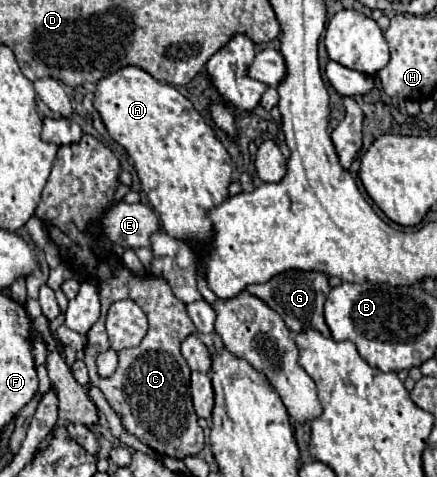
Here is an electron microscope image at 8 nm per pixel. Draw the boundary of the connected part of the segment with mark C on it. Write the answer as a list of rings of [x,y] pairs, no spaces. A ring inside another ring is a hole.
[[[82,134],[80,142],[58,148],[48,184],[42,190],[42,200],[34,216],[44,222],[50,240],[58,246],[68,266],[82,278],[90,278],[98,284],[102,316],[86,334],[88,346],[84,356],[90,384],[104,392],[108,404],[132,436],[148,444],[158,454],[184,460],[186,456],[200,454],[204,446],[204,432],[198,426],[198,416],[192,408],[190,368],[180,352],[180,344],[194,332],[194,324],[186,312],[186,304],[174,296],[164,278],[132,274],[112,250],[104,248],[100,236],[92,228],[92,224],[102,220],[114,206],[114,192],[120,186],[118,174],[120,162],[114,152],[94,136]],[[122,298],[130,298],[142,308],[148,318],[148,332],[140,346],[120,352],[120,364],[114,376],[100,378],[94,360],[100,352],[110,348],[104,326],[106,312]]]

